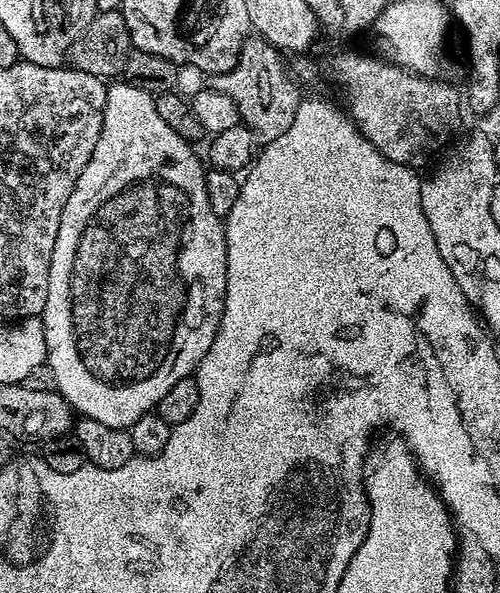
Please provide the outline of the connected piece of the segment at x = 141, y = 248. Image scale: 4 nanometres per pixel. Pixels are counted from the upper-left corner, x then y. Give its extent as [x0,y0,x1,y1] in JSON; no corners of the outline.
[41,81,227,429]

